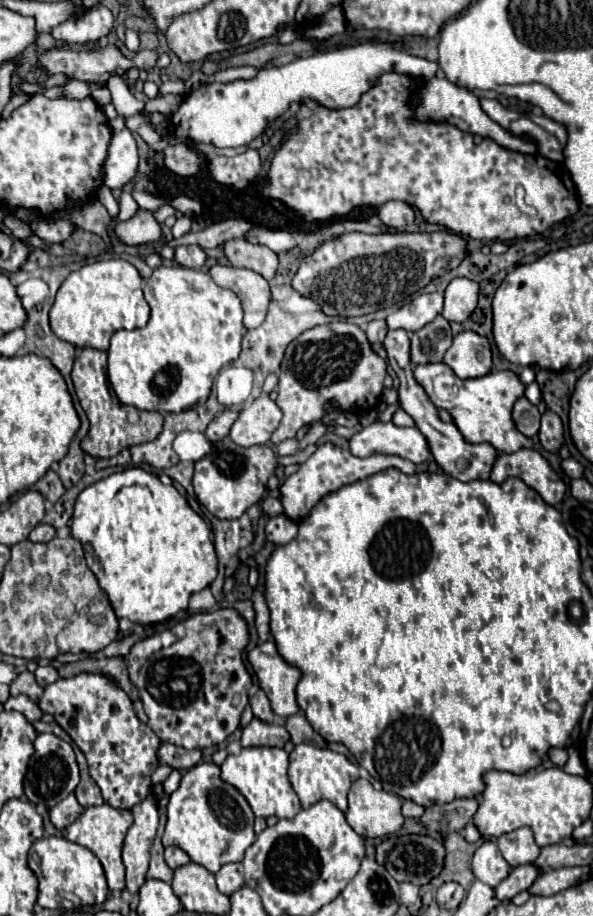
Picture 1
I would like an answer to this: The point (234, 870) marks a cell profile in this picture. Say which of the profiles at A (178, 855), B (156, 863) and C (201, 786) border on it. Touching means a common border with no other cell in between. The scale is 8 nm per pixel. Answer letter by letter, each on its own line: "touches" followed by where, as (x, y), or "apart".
A: apart
B: apart
C: touches (228, 863)

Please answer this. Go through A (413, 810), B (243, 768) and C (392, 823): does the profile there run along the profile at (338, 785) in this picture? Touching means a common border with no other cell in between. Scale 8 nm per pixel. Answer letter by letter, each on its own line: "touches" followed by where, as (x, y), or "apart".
A: apart
B: touches (290, 783)
C: touches (348, 792)

